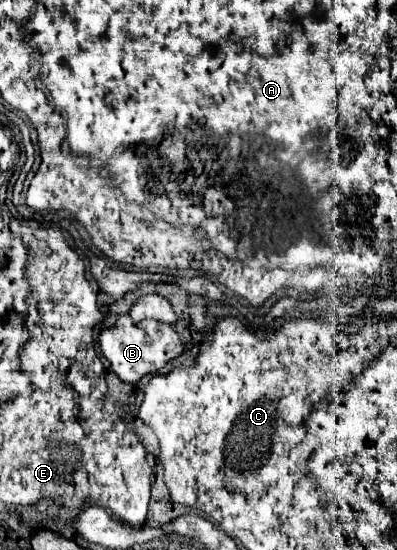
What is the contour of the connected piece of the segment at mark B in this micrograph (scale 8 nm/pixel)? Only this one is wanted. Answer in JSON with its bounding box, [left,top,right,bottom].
[99,315,183,383]

